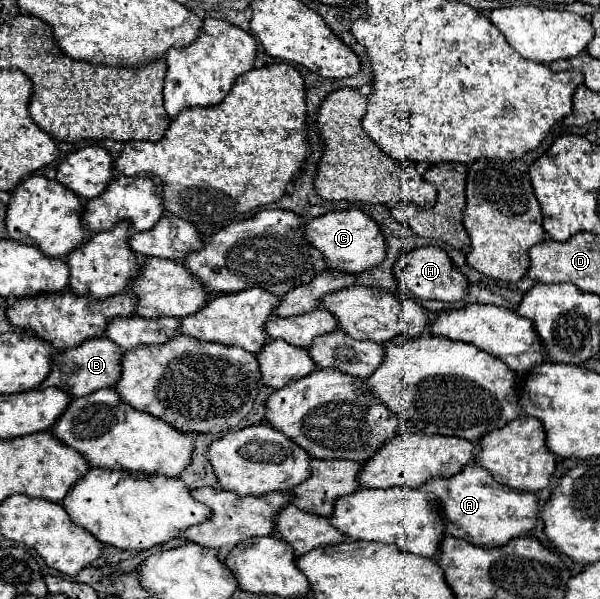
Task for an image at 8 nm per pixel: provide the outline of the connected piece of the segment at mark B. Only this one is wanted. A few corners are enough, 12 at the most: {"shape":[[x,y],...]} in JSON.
{"shape":[[109,338],[57,352],[39,388],[73,398],[115,386],[121,348]]}

